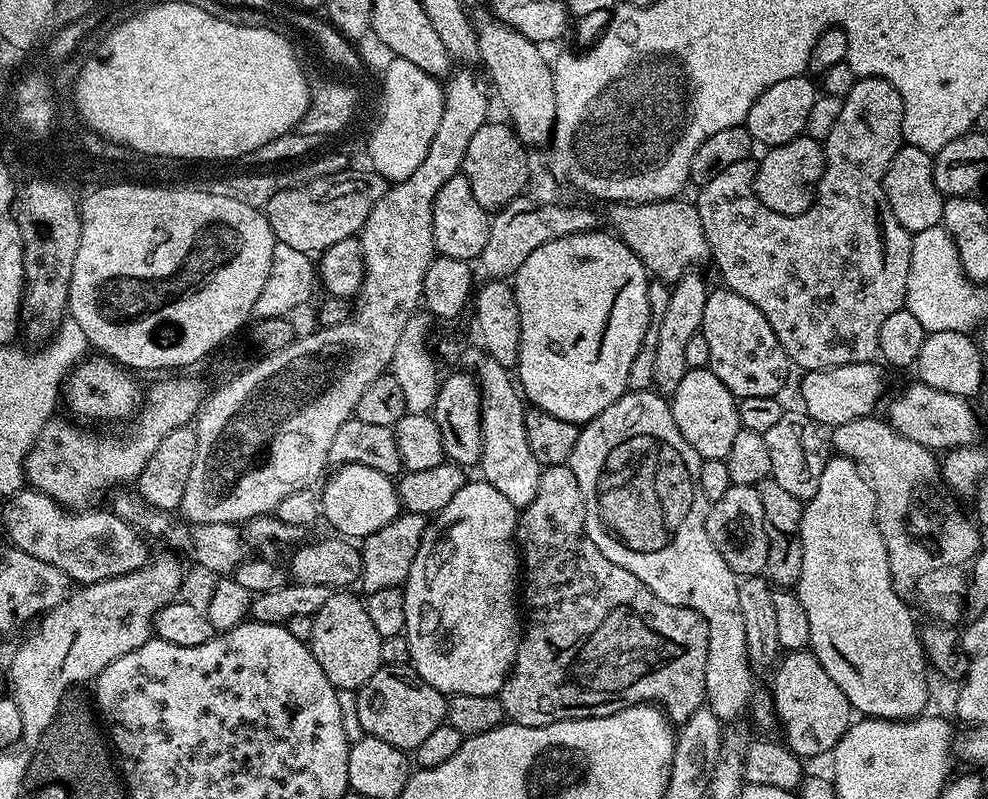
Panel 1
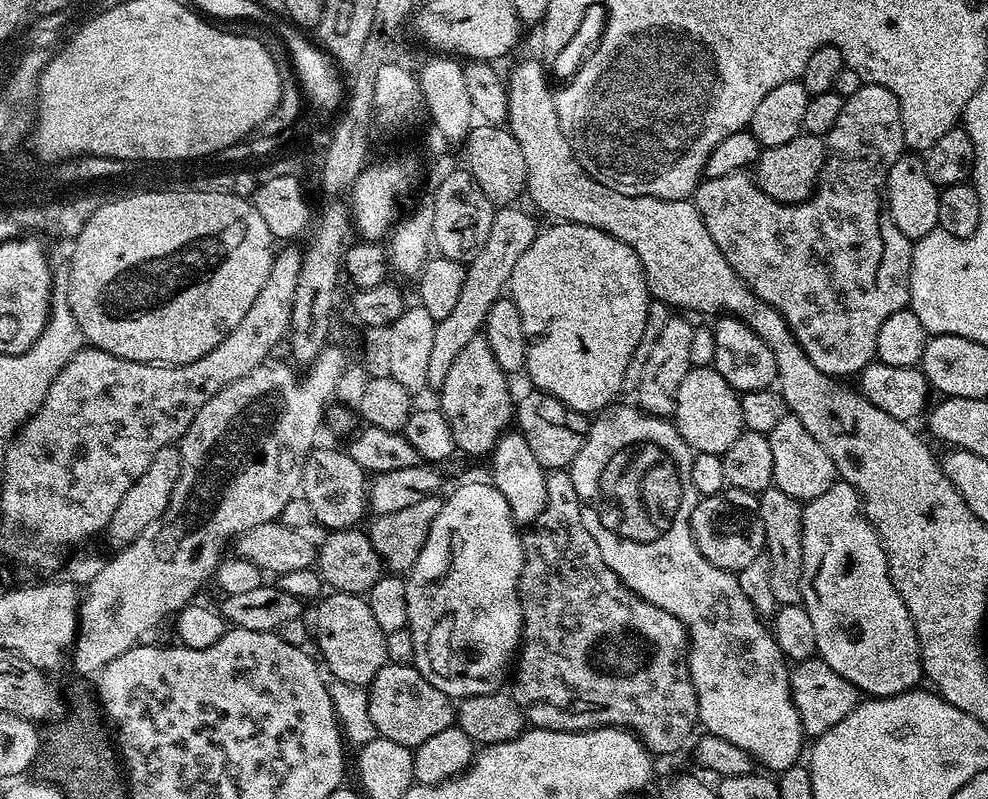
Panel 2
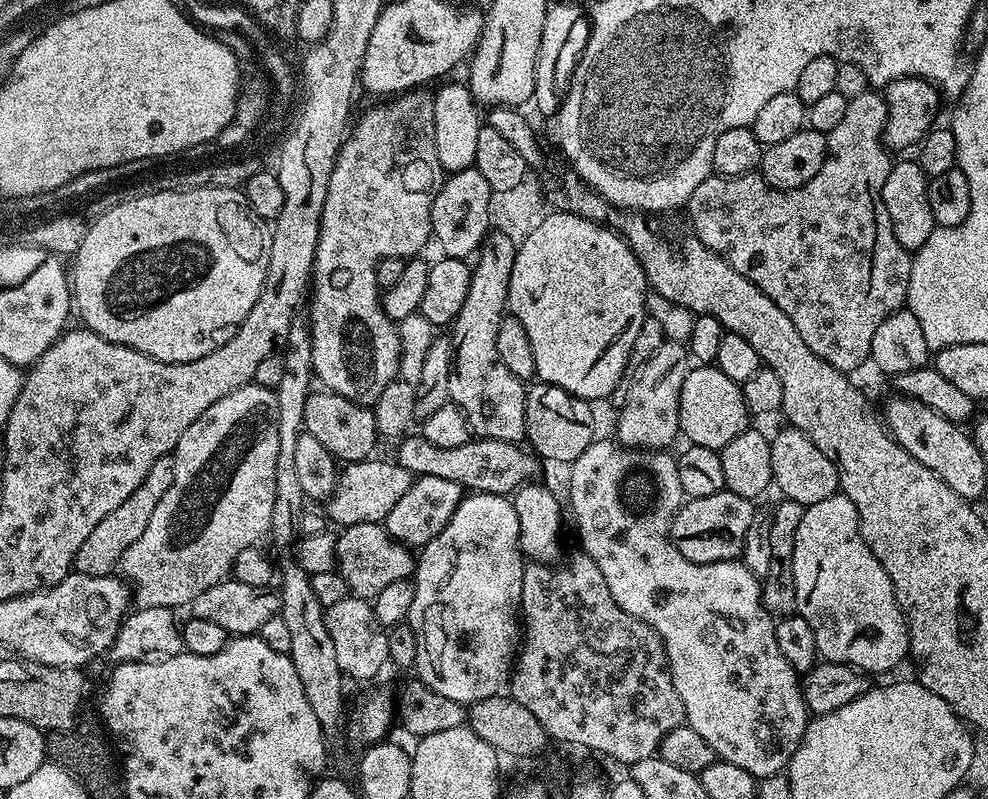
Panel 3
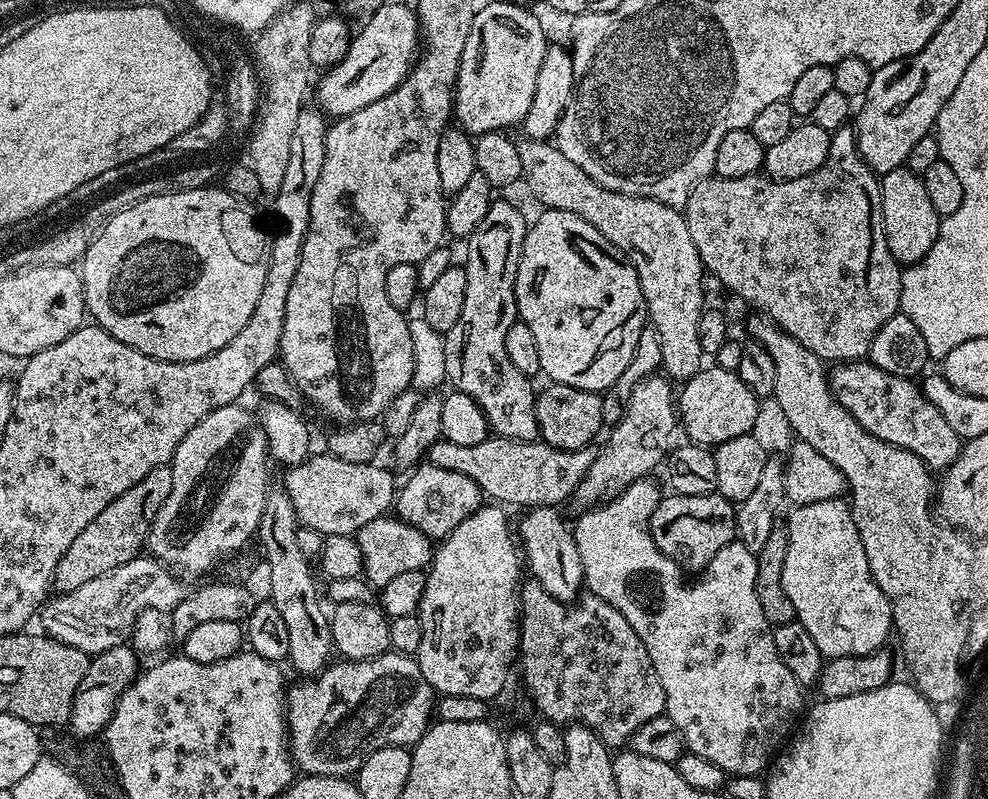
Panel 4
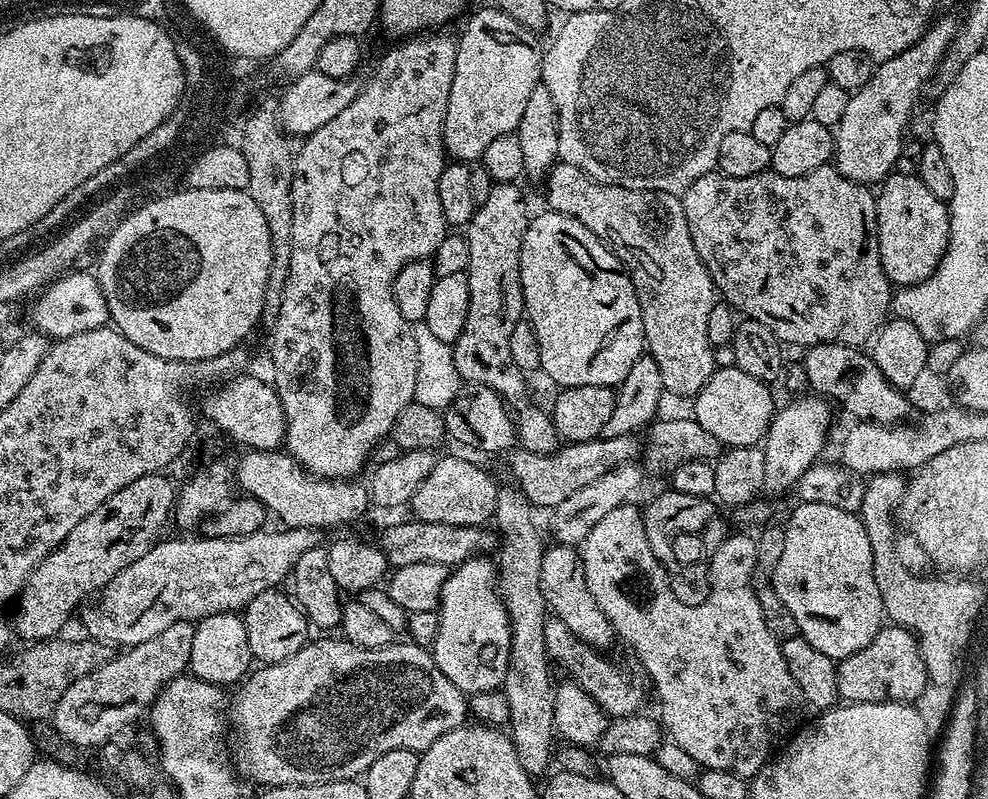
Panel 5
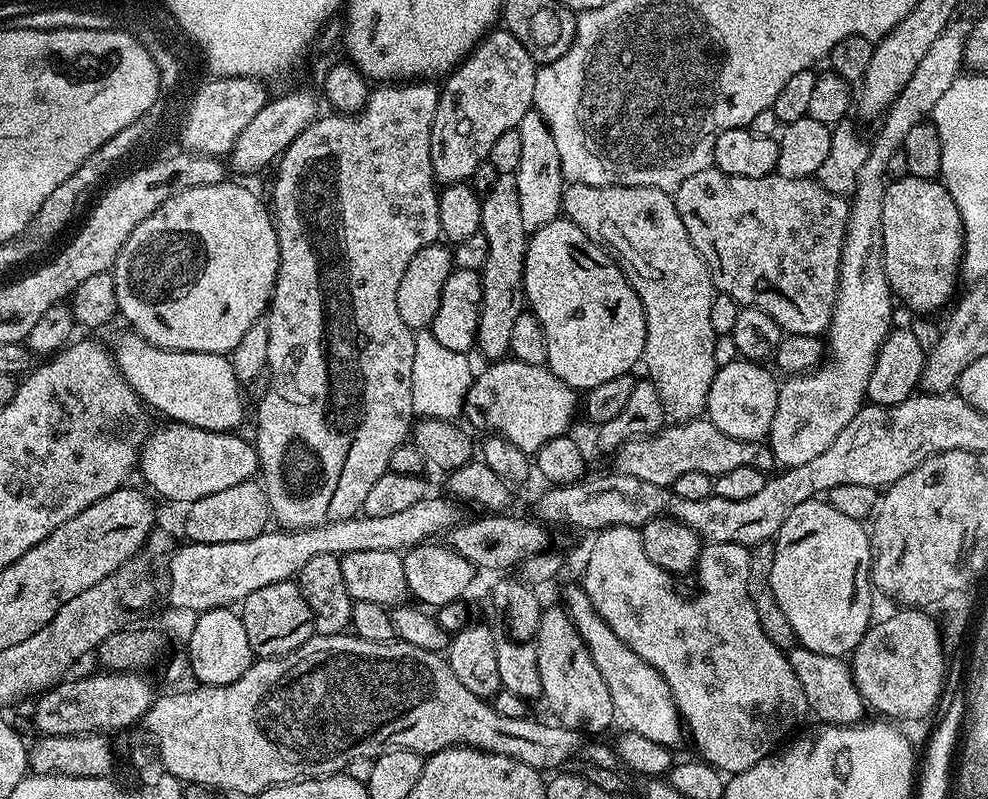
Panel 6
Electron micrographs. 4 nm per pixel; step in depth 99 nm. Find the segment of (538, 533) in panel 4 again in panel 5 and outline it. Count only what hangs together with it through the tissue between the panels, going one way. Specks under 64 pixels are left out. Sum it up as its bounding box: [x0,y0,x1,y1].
[542,543,614,650]

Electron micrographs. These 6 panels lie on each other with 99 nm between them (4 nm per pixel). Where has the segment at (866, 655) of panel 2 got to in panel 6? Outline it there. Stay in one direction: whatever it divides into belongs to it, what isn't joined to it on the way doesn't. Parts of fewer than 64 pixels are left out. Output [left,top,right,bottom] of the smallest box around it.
[770,498,874,658]

